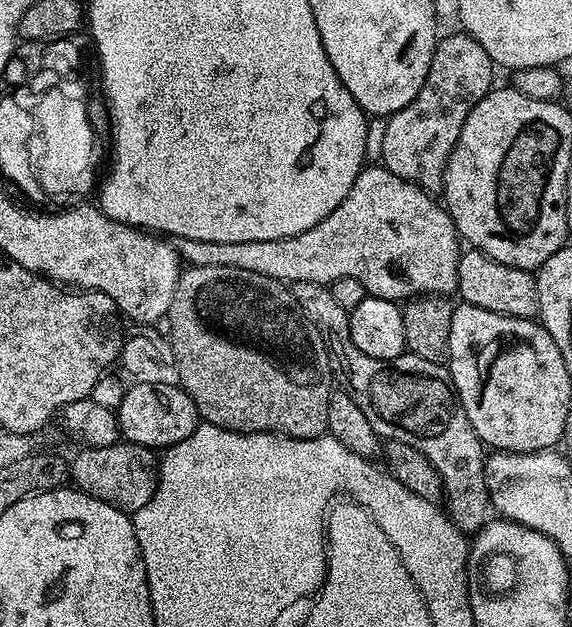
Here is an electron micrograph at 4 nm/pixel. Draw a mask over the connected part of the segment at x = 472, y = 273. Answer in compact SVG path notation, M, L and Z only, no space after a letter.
M467 248L460 253L457 284L458 297L477 308L485 308L489 312L514 318L534 319L538 315L539 301L535 274L529 270L513 268L509 264L501 264L477 249Z

